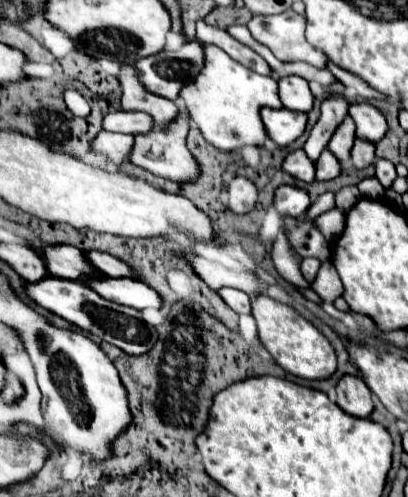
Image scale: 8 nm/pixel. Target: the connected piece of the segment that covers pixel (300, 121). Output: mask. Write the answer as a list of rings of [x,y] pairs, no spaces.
[[[262,108],[262,122],[266,126],[268,136],[278,144],[278,146],[288,146],[294,140],[298,140],[304,130],[308,116],[304,112],[294,112],[294,110],[272,110],[272,108]]]

